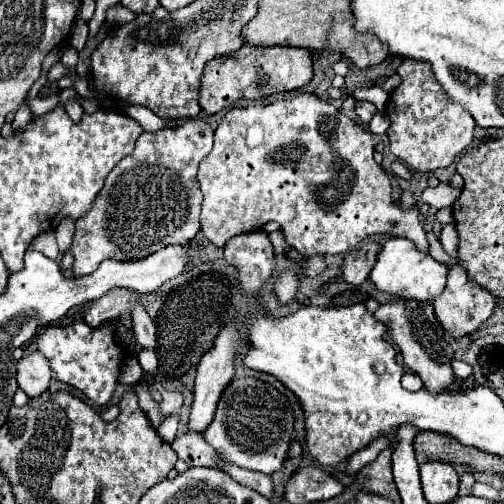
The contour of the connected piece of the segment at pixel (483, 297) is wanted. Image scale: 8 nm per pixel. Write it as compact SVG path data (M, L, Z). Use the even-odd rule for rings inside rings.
M453 223L443 225L443 231L439 235L439 241L441 241L445 253L451 257L451 267L449 267L449 273L447 273L447 285L445 285L443 293L439 297L435 297L433 307L435 307L435 315L437 315L439 323L445 327L445 331L453 339L463 339L465 335L471 335L473 331L477 331L479 325L483 325L491 317L493 307L497 303L497 297L491 295L481 285L475 285L475 281L469 281L467 271L459 265L459 259L457 259L459 237L457 237L457 229L455 229Z

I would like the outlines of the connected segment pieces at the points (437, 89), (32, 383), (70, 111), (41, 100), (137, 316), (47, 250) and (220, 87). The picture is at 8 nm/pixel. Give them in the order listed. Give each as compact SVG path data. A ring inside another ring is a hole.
M405 59L397 73L403 81L389 95L385 107L385 113L391 117L391 127L387 129L391 153L415 171L429 173L439 167L451 165L455 157L473 141L475 119L471 117L471 113L467 113L467 109L463 109L459 103L451 101L447 93L443 93L441 85L431 73L431 65Z
M39 351L25 355L17 363L17 383L27 393L27 397L39 397L41 393L45 393L49 389L49 381L51 367Z
M69 99L65 105L65 111L67 111L67 115L77 123L77 121L81 121L81 115L83 115L83 107L81 107L81 103L77 101L77 99Z
M53 93L51 97L33 97L33 99L27 99L27 105L31 109L31 113L39 113L39 115L45 115L47 111L51 111L55 105L59 103L59 93Z
M143 305L133 307L131 321L133 321L133 333L135 333L137 343L143 349L155 349L155 345L157 345L157 341L155 341L155 323L149 317L149 313L143 309Z
M51 231L49 233L41 233L39 237L35 237L28 250L42 252L45 256L53 260L59 255L59 248L57 243L55 243L55 235Z
M243 45L229 57L219 57L207 63L203 85L199 93L199 105L203 115L215 115L217 111L233 105L237 99L263 99L275 93L299 89L313 77L313 61L307 49L299 47L253 47Z

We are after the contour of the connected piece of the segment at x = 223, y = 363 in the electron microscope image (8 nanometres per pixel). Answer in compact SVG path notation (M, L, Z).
M225 325L217 339L215 339L215 347L211 351L207 351L203 355L203 359L199 361L197 365L197 377L195 377L195 399L193 399L193 405L191 405L191 413L189 413L189 421L187 421L187 427L189 431L195 431L195 433L203 433L207 429L207 425L213 421L215 417L215 407L217 407L217 401L223 393L223 389L231 383L233 379L233 357L235 357L235 347L237 347L237 329L233 325Z

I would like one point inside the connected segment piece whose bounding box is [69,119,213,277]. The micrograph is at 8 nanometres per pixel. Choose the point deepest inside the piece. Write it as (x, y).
(152, 199)

